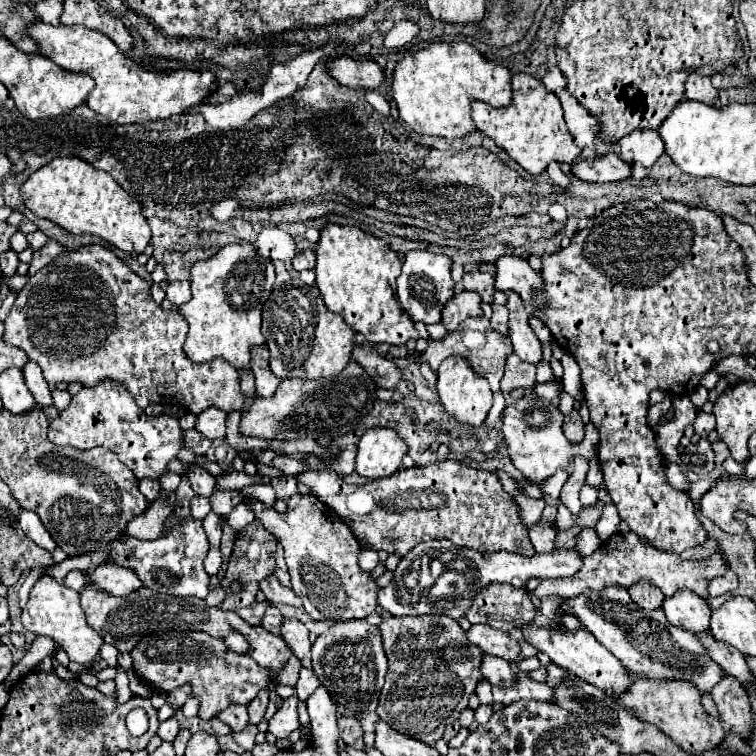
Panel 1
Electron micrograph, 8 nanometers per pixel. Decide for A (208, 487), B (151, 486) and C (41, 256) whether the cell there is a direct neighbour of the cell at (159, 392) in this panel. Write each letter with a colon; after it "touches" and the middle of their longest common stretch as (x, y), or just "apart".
A: apart
B: apart
C: touches (47, 264)

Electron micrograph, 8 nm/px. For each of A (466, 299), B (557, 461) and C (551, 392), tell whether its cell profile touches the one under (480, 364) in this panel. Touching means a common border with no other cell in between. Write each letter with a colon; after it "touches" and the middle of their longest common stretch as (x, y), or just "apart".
A: touches (464, 320)
B: touches (501, 413)
C: apart

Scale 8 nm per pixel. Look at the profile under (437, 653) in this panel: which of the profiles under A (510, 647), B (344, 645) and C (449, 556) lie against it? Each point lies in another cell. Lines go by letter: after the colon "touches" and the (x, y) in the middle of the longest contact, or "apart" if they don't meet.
A: touches (473, 643)
B: touches (386, 664)
C: touches (424, 615)

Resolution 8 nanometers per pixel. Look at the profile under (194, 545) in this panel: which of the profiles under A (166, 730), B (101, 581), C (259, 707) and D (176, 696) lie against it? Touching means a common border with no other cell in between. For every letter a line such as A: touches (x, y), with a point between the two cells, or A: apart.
A: apart
B: touches (130, 568)
C: apart
D: apart

